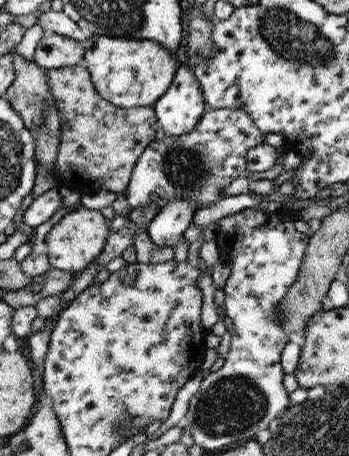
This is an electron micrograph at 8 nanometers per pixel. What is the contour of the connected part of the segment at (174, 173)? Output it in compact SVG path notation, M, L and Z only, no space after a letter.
M220 109L204 113L197 127L184 136L168 136L149 144L137 160L131 181L124 191L133 209L157 201L160 209L177 199L195 199L198 209L212 206L223 198L222 191L247 170L247 152L263 144L266 133L261 132L251 118L241 110Z

